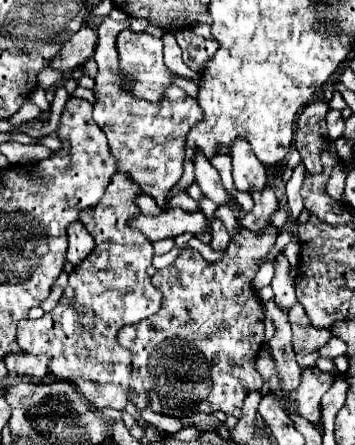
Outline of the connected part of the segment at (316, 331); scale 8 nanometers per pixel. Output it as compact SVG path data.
M294 304L288 312L288 320L292 324L292 332L294 332L294 352L316 352L320 346L324 346L330 338L332 332L330 328L314 328L302 308L302 304Z

